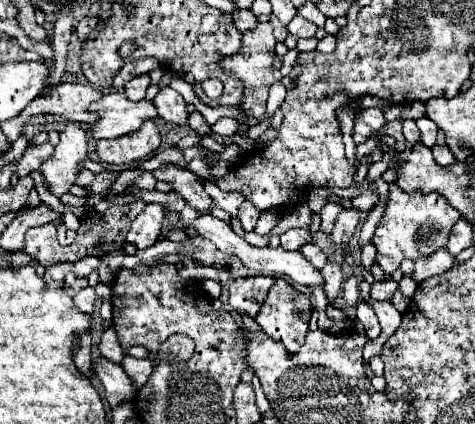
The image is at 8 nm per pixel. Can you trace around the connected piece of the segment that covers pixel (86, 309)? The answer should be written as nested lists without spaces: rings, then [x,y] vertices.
[[[88,286],[84,290],[80,290],[76,296],[74,296],[74,304],[80,312],[84,314],[92,314],[94,312],[94,302],[96,302],[96,294],[94,294],[94,288]]]

